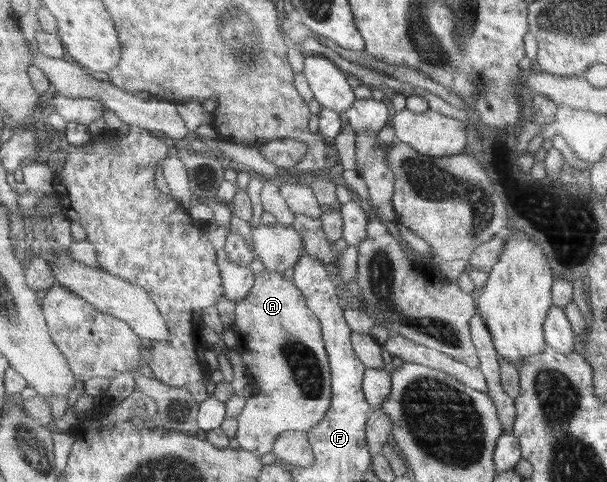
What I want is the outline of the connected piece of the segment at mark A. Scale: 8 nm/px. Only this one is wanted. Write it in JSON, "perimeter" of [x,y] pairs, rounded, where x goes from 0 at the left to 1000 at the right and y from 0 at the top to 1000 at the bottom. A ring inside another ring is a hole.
{"perimeter":[[[437,558],[430,566],[422,568],[422,589],[417,591],[415,608],[410,614],[394,627],[387,627],[386,639],[387,662],[382,668],[382,678],[386,685],[386,697],[390,703],[395,716],[407,716],[407,724],[414,728],[410,737],[414,741],[404,741],[404,724],[395,724],[392,732],[404,755],[405,772],[412,770],[410,797],[417,805],[417,813],[412,826],[407,830],[402,853],[390,867],[394,890],[389,902],[389,911],[397,929],[405,932],[407,936],[423,942],[428,950],[437,948],[442,940],[446,940],[455,927],[456,909],[463,898],[470,898],[476,892],[483,894],[509,894],[522,886],[530,876],[530,869],[537,863],[537,853],[540,853],[542,834],[544,834],[544,766],[540,759],[539,734],[535,728],[535,705],[534,705],[534,683],[530,680],[527,660],[524,654],[507,635],[499,608],[488,595],[483,583],[473,583],[466,575],[465,566]]]}

